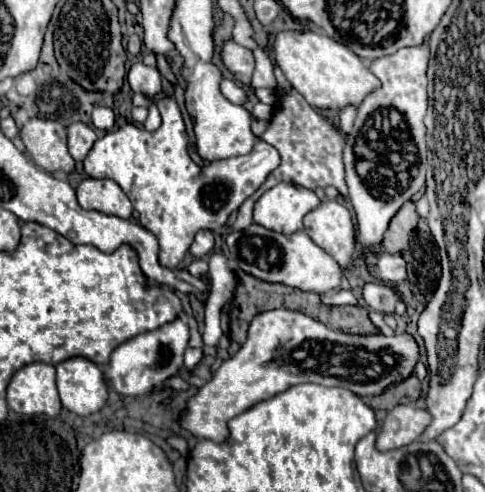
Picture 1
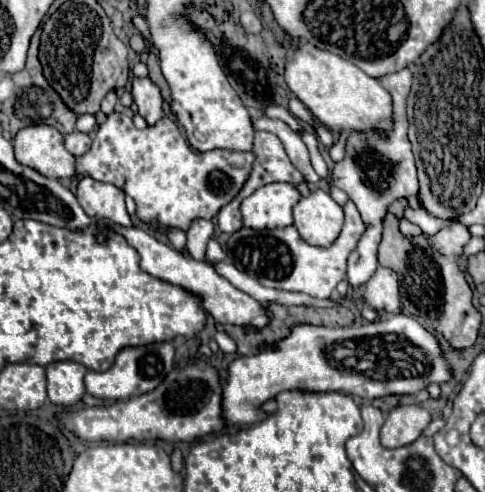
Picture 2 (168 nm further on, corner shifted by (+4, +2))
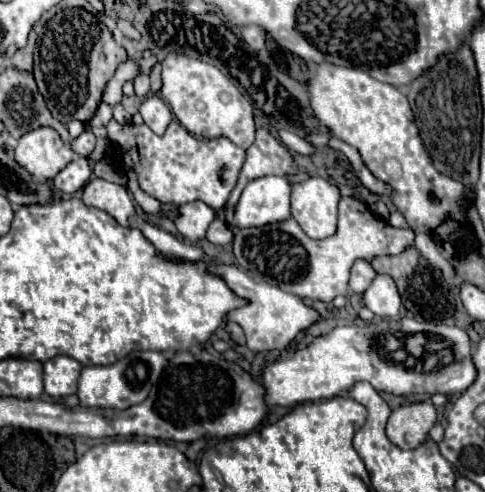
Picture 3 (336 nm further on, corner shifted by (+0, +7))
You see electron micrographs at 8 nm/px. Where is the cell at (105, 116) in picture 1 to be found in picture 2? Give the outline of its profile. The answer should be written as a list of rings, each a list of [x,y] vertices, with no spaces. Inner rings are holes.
[[[83,113],[83,115],[79,115],[75,129],[77,129],[77,131],[83,131],[83,133],[91,133],[91,131],[93,131],[93,127],[95,127],[95,123],[97,123],[95,115]]]

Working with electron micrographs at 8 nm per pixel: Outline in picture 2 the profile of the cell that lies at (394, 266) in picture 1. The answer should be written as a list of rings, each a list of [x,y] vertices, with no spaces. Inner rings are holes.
[[[379,265],[367,283],[365,301],[377,311],[397,311],[401,307],[397,273],[393,269]]]

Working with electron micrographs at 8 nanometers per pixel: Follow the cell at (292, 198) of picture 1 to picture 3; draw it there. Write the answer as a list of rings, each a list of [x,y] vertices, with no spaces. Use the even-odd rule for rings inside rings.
[[[261,176],[251,180],[235,206],[235,226],[251,228],[287,220],[291,184],[283,176]]]

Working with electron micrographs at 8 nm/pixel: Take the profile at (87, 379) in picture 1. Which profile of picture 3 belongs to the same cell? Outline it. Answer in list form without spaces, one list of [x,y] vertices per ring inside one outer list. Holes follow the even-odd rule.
[[[55,356],[43,364],[43,390],[51,398],[63,398],[77,392],[81,364],[69,356]]]

